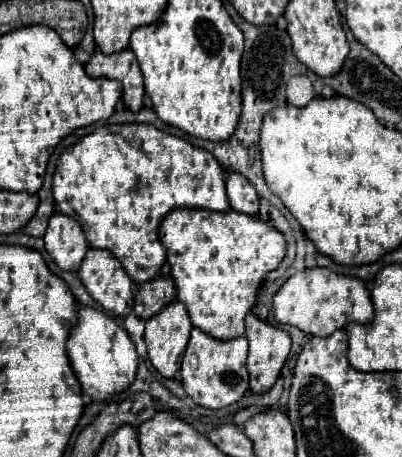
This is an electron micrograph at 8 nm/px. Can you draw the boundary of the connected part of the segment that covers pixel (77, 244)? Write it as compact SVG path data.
M59 212L51 216L43 240L49 256L57 262L61 270L67 270L67 272L79 270L85 258L85 252L89 250L89 244L79 224L73 218Z

